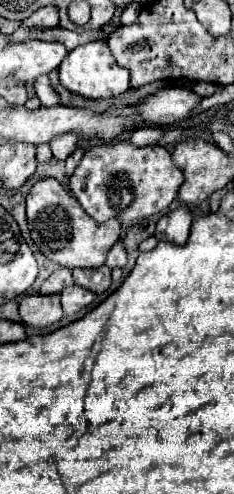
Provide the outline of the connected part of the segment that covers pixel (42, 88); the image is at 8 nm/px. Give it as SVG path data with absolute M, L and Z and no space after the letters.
M40 76L38 78L38 82L36 82L36 94L38 94L42 106L46 106L46 108L52 108L54 104L60 104L60 96L50 86L48 76Z

